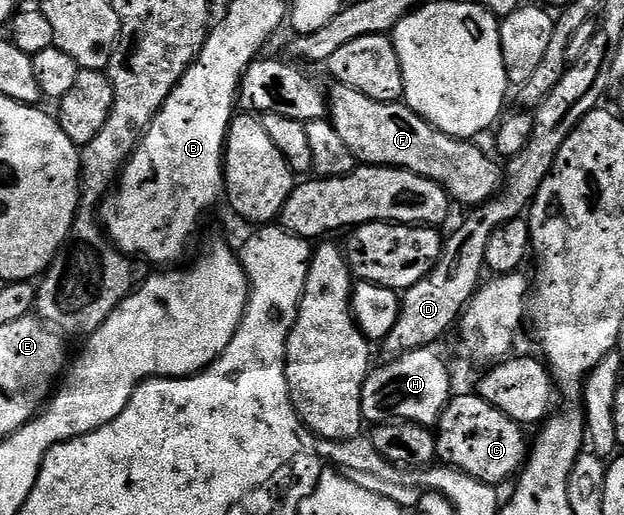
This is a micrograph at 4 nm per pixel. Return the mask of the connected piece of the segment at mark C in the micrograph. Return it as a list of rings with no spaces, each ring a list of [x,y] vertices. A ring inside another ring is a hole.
[[[477,392],[455,393],[442,409],[436,423],[438,458],[447,467],[459,470],[489,486],[497,487],[521,471],[528,457],[528,434],[516,420],[504,416]]]

